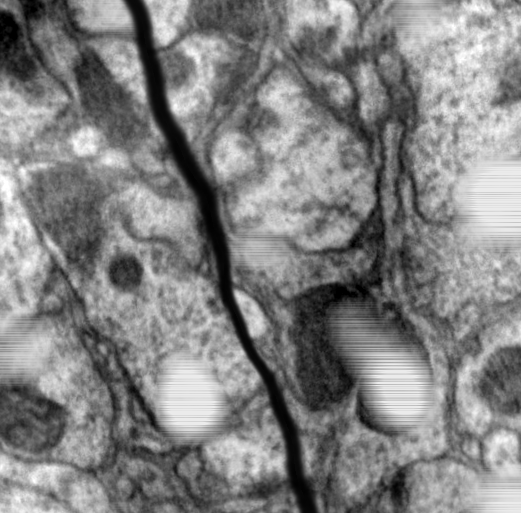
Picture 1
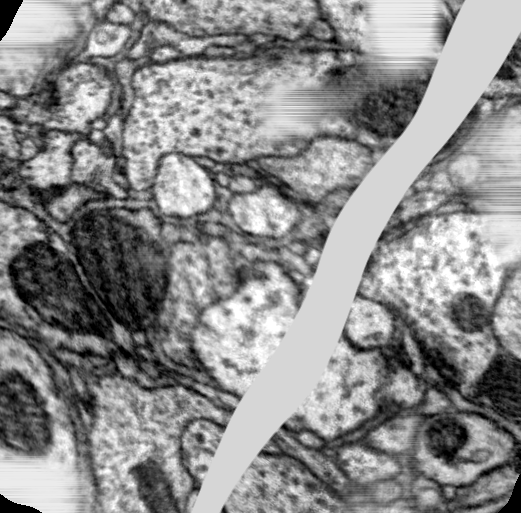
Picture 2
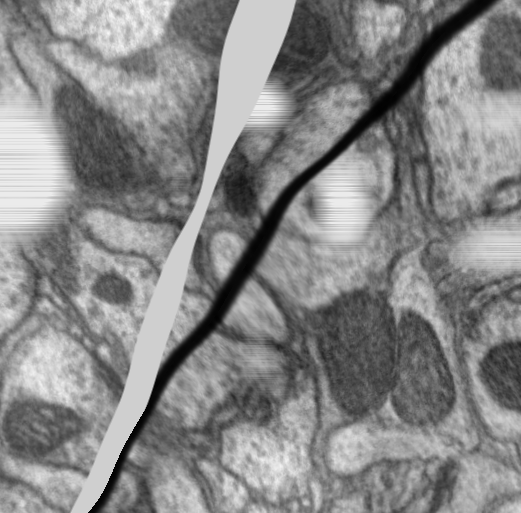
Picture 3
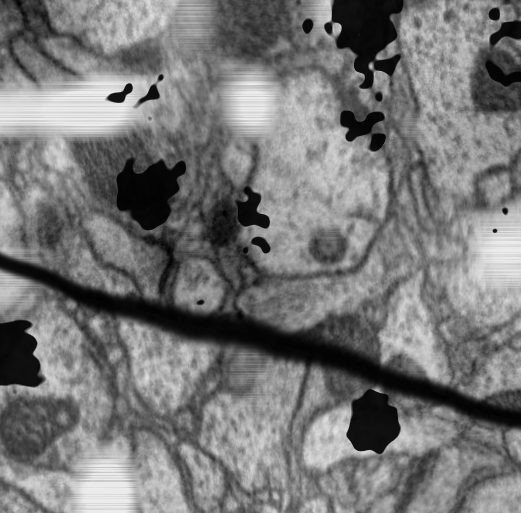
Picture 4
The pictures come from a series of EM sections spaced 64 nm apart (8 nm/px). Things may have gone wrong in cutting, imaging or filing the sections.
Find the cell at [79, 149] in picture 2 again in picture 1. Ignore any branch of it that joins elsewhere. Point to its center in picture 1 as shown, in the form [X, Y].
[266, 459]

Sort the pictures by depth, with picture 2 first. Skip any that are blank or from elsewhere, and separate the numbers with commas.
2, 1, 3, 4

